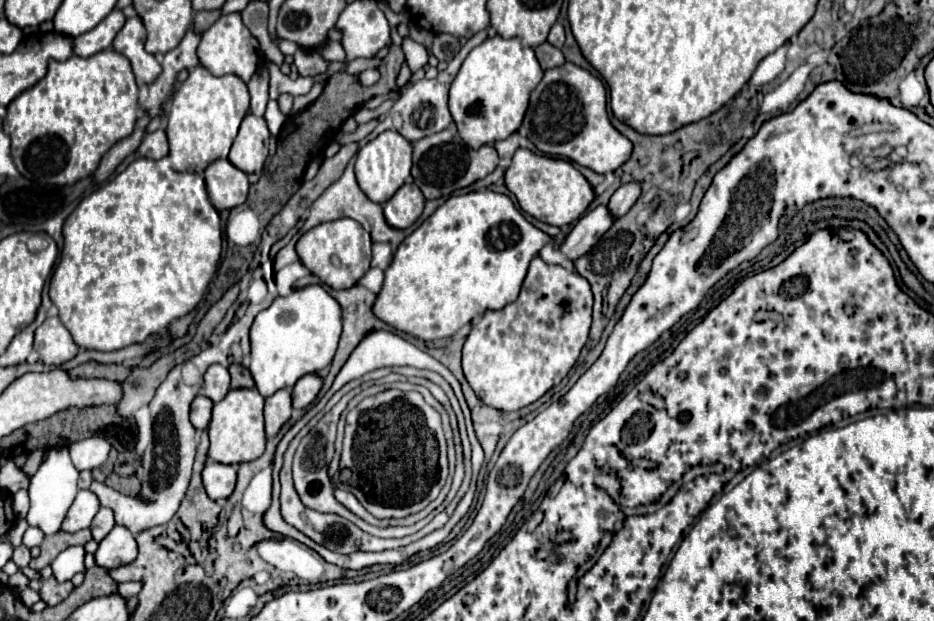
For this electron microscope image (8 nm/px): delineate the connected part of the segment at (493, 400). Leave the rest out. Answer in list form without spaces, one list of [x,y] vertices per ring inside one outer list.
[[[536,256],[530,262],[518,300],[504,306],[502,310],[488,310],[482,316],[482,320],[478,320],[472,326],[462,352],[464,376],[474,394],[484,404],[498,408],[502,412],[520,410],[536,402],[552,386],[562,382],[568,370],[576,364],[580,350],[588,340],[590,322],[592,322],[592,292],[588,280],[576,272],[564,270],[562,266],[550,266]]]

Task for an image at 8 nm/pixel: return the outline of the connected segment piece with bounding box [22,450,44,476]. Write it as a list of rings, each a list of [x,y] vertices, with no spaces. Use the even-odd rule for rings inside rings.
[[[34,450],[34,452],[30,452],[30,456],[28,456],[28,462],[26,462],[26,466],[22,468],[26,474],[36,474],[36,470],[38,470],[38,466],[40,466],[40,456],[42,456],[42,452],[44,450]]]

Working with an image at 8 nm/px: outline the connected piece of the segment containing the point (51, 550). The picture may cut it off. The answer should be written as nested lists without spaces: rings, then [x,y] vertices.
[[[90,528],[86,530],[80,530],[80,532],[62,532],[58,530],[56,534],[52,536],[44,536],[42,544],[40,544],[40,556],[38,558],[32,558],[32,568],[46,568],[48,564],[52,564],[52,560],[68,546],[74,546],[74,544],[86,544],[88,540],[92,540],[92,532]]]

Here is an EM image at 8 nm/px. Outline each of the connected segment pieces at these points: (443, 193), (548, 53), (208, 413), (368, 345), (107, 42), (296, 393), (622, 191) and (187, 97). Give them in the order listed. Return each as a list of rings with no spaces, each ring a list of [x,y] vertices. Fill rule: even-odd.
[[[450,124],[446,130],[426,136],[414,142],[414,164],[412,164],[412,178],[414,184],[422,190],[428,200],[434,198],[448,198],[452,192],[470,186],[472,182],[484,178],[498,166],[498,154],[494,146],[482,146],[478,150],[468,148],[456,132],[456,126]]]
[[[548,42],[540,44],[534,52],[536,52],[536,58],[538,58],[542,70],[550,70],[550,68],[556,68],[556,66],[564,64],[564,54]]]
[[[196,396],[192,406],[190,406],[190,422],[194,424],[196,430],[206,430],[212,418],[212,408],[214,402],[208,400],[206,396]]]
[[[374,330],[374,332],[370,332],[370,334],[368,334],[368,336],[366,336],[366,338],[354,348],[352,356],[348,358],[348,362],[344,364],[344,368],[342,368],[340,374],[336,376],[332,388],[328,390],[328,396],[332,396],[336,390],[340,390],[346,382],[356,380],[356,378],[360,378],[360,376],[364,376],[364,374],[368,374],[368,372],[372,372],[372,370],[386,368],[386,366],[414,366],[414,368],[428,368],[428,370],[434,370],[434,372],[438,372],[438,374],[440,374],[440,376],[452,386],[454,394],[460,398],[460,404],[462,404],[460,384],[458,384],[458,380],[452,376],[452,372],[450,372],[444,364],[440,364],[436,358],[432,358],[430,354],[422,352],[420,348],[416,348],[414,344],[410,344],[408,340],[404,340],[404,338],[400,338],[398,334],[388,332],[388,330]]]
[[[114,8],[96,28],[74,38],[74,52],[78,56],[86,58],[100,50],[110,48],[112,40],[116,38],[116,32],[120,32],[120,28],[124,26],[124,20],[126,20],[126,16],[122,14],[122,10]]]
[[[318,374],[302,376],[292,390],[292,406],[294,408],[308,408],[316,400],[320,390],[322,390],[322,378]]]
[[[630,182],[630,184],[620,186],[620,188],[612,194],[612,198],[610,198],[610,202],[608,202],[610,216],[612,216],[614,220],[620,218],[620,216],[624,216],[624,214],[634,206],[634,202],[638,200],[638,196],[640,196],[640,184]]]
[[[202,64],[192,68],[188,78],[176,90],[168,110],[166,134],[170,142],[168,156],[172,168],[176,172],[204,172],[214,160],[226,158],[248,108],[248,86],[236,74],[214,76]]]

